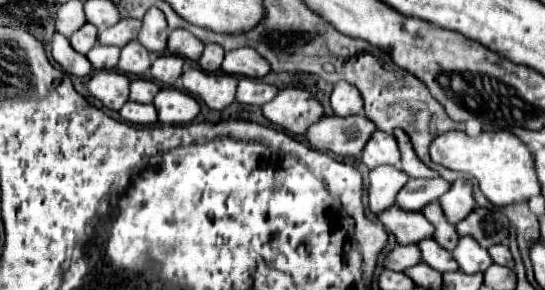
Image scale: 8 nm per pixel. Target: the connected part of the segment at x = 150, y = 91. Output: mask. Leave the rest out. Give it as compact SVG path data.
M135 78L129 84L129 100L149 104L149 102L153 102L153 94L157 94L157 90L159 90L159 86L153 80Z

